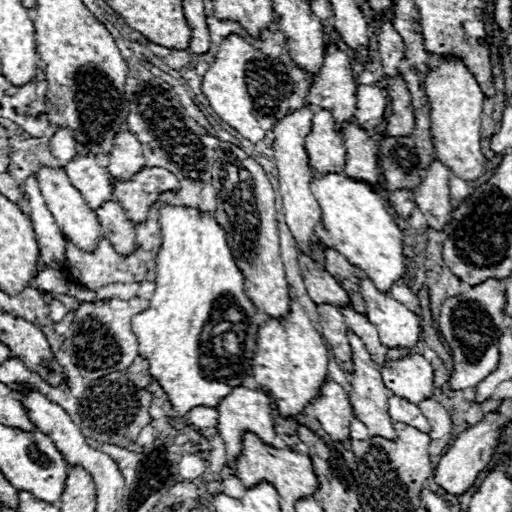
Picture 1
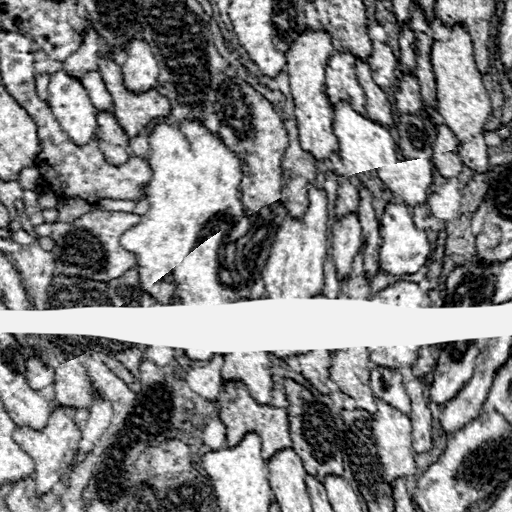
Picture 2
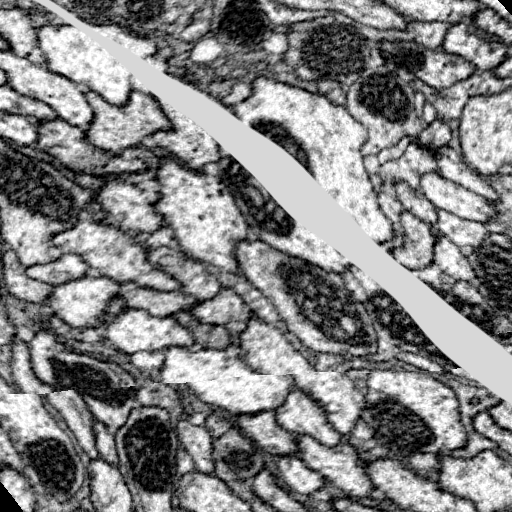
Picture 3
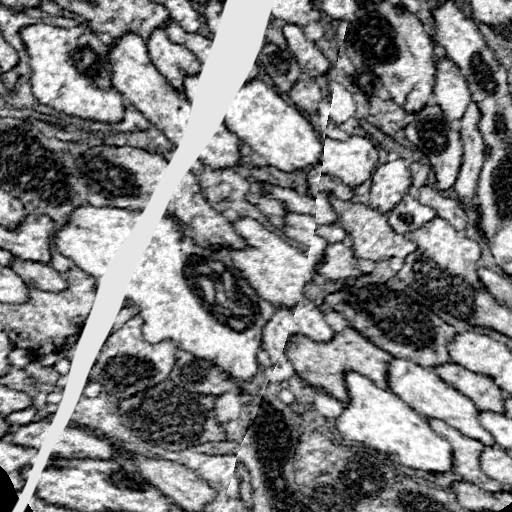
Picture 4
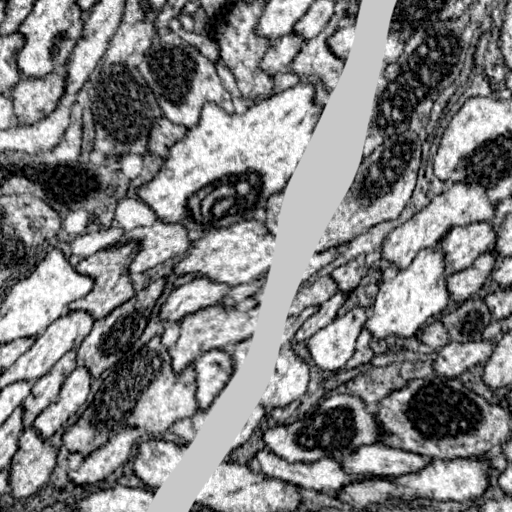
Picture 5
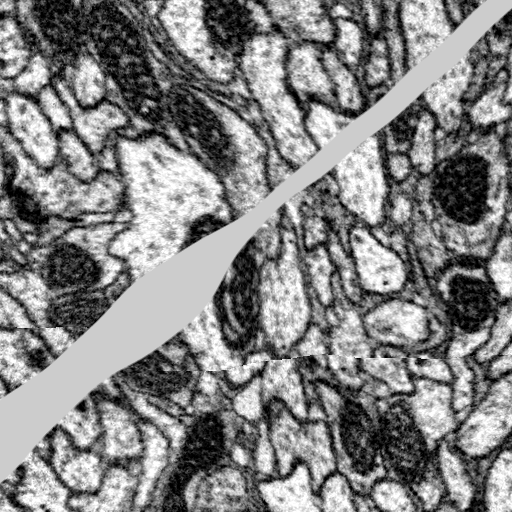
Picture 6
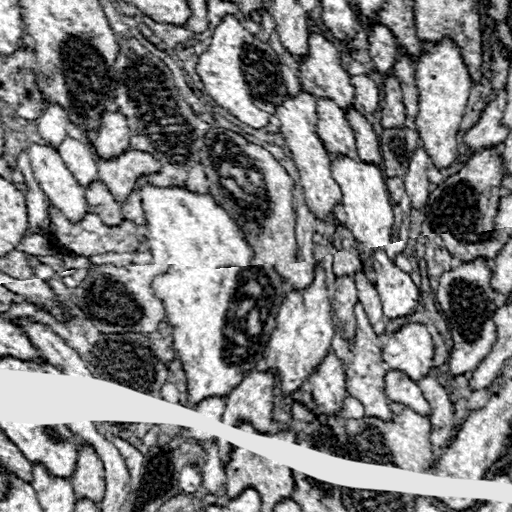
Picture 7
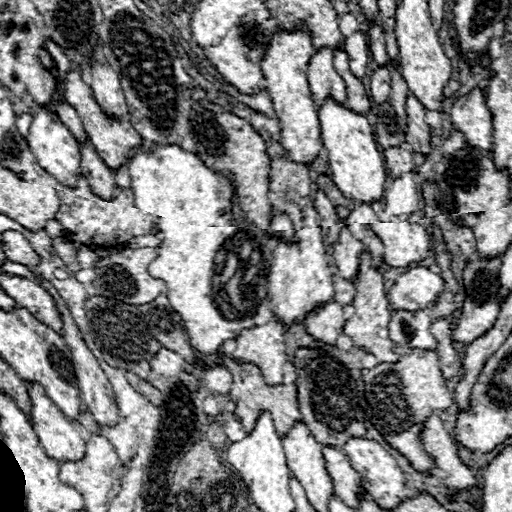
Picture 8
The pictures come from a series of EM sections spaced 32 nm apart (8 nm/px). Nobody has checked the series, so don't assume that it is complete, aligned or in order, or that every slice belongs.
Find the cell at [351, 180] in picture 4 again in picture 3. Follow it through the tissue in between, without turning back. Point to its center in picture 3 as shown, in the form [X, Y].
[132, 331]

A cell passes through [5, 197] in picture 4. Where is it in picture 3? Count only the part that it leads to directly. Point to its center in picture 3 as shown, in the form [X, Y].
[449, 259]

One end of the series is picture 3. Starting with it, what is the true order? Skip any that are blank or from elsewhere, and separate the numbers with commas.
3, 1, 7, 5, 6, 2, 4, 8

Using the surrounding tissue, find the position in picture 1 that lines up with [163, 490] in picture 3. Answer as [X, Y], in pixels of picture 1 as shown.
[496, 187]

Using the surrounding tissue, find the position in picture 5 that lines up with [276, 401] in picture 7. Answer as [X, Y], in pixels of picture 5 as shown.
[158, 266]

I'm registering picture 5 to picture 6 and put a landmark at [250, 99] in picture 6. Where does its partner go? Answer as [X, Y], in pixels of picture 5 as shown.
[430, 196]

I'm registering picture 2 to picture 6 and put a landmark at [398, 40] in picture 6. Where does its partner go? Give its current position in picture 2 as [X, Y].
[430, 79]

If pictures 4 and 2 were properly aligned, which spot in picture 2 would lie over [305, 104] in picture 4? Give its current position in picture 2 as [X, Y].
[440, 167]

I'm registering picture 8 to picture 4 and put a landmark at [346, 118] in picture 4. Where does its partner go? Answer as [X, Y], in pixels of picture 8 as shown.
[400, 213]

